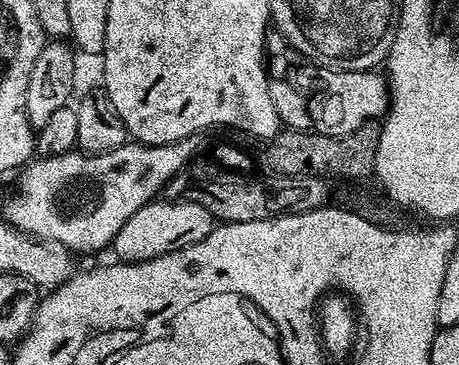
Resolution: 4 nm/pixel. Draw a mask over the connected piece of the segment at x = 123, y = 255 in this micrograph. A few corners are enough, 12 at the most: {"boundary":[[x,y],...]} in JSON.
{"boundary":[[200,201],[143,205],[111,251],[142,263],[203,241],[215,226]]}

